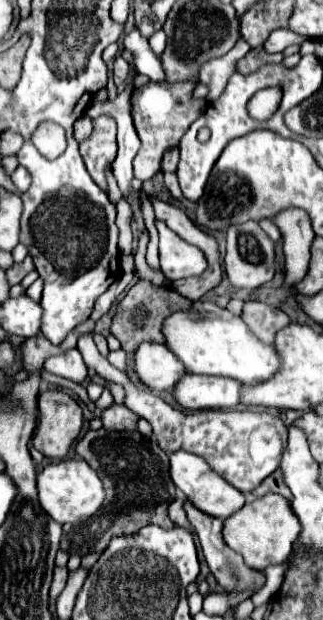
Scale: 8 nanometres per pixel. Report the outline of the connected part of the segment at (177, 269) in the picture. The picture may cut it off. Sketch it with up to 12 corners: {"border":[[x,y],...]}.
{"border":[[164,222],[160,268],[170,282],[208,268],[202,250],[184,242]]}

